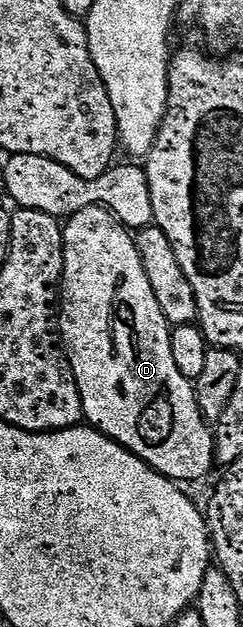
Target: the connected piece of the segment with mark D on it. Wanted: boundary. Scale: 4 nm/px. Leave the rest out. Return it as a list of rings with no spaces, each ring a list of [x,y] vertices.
[[[101,206],[80,210],[73,216],[67,217],[63,230],[64,274],[58,289],[58,335],[64,351],[68,353],[68,361],[78,386],[78,394],[82,398],[83,419],[91,427],[97,428],[102,435],[118,441],[123,448],[129,448],[135,456],[142,458],[154,471],[161,472],[163,476],[168,476],[177,482],[202,479],[211,468],[214,468],[216,454],[214,432],[209,421],[205,420],[204,415],[200,413],[193,381],[184,377],[182,370],[178,370],[178,365],[174,363],[174,354],[170,350],[172,328],[158,306],[158,298],[154,298],[154,290],[150,290],[150,278],[146,278],[146,270],[138,254],[135,235],[125,228],[111,212]]]

